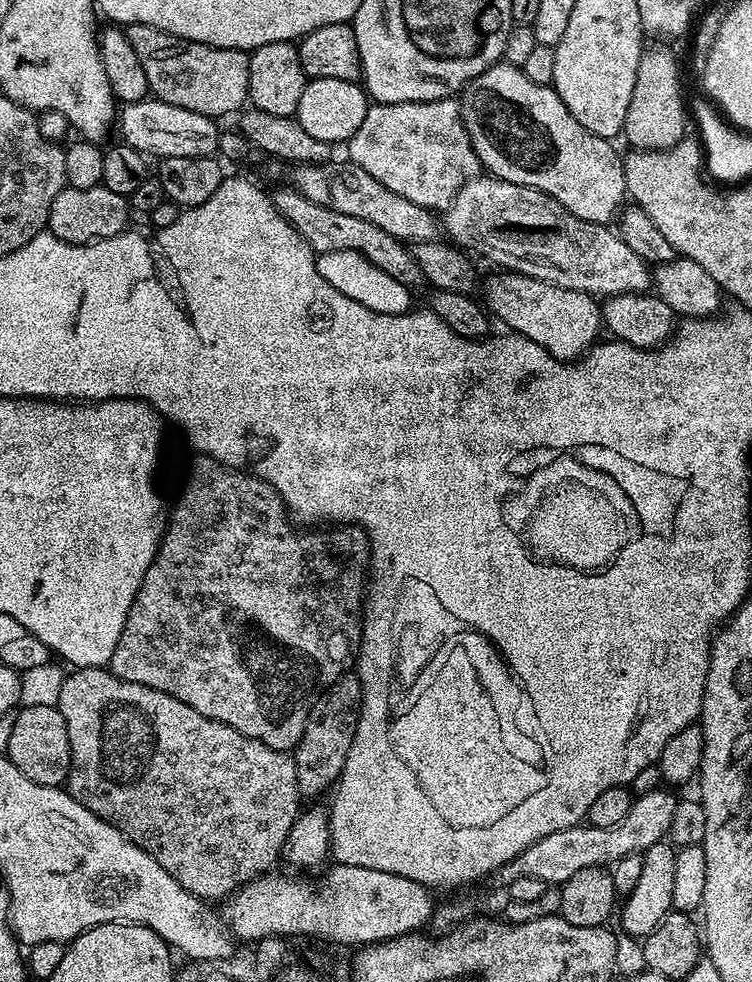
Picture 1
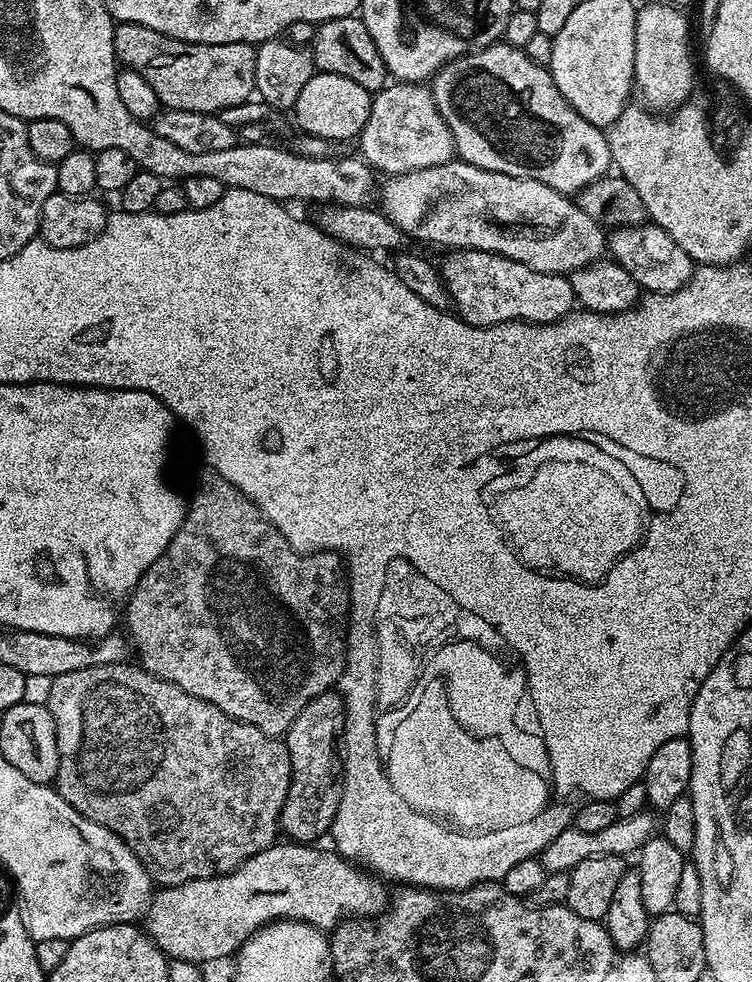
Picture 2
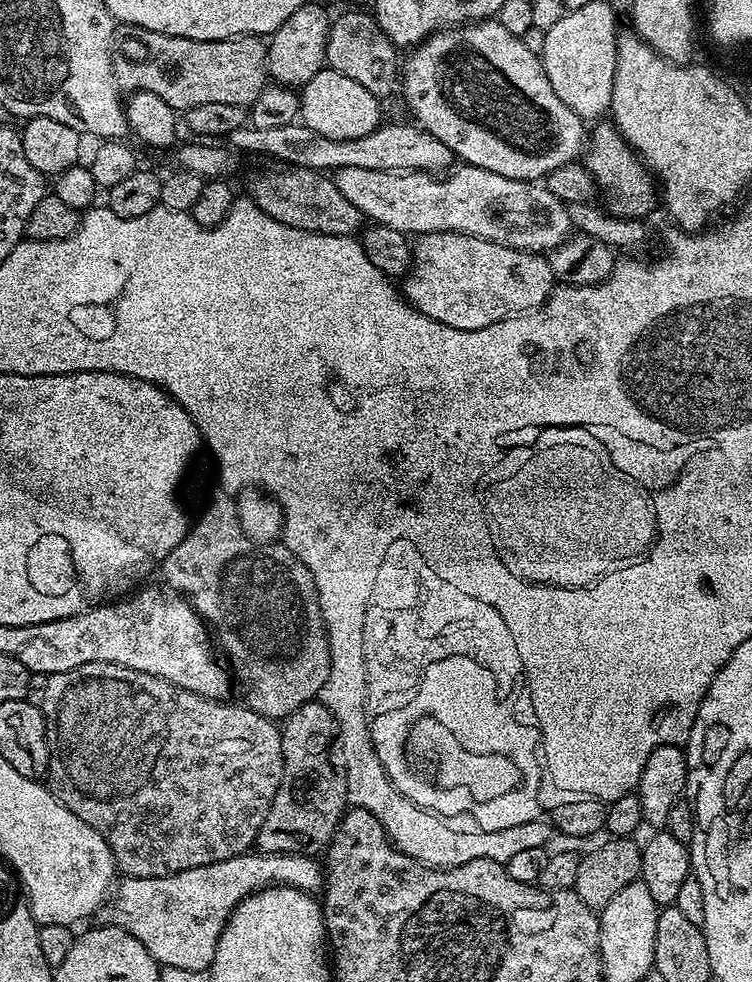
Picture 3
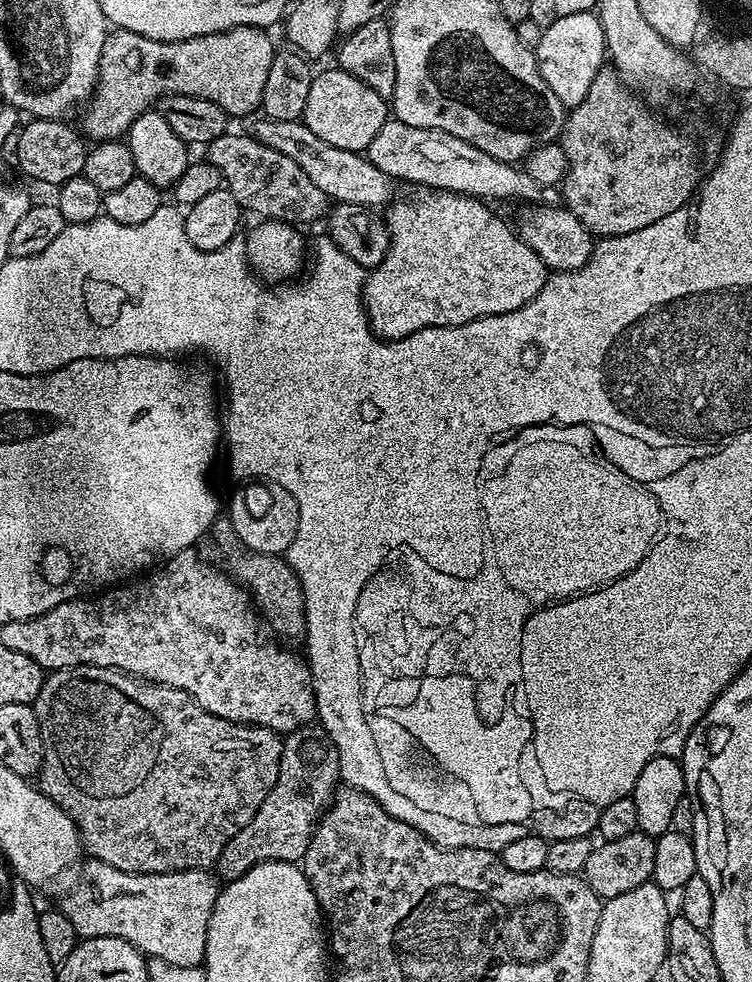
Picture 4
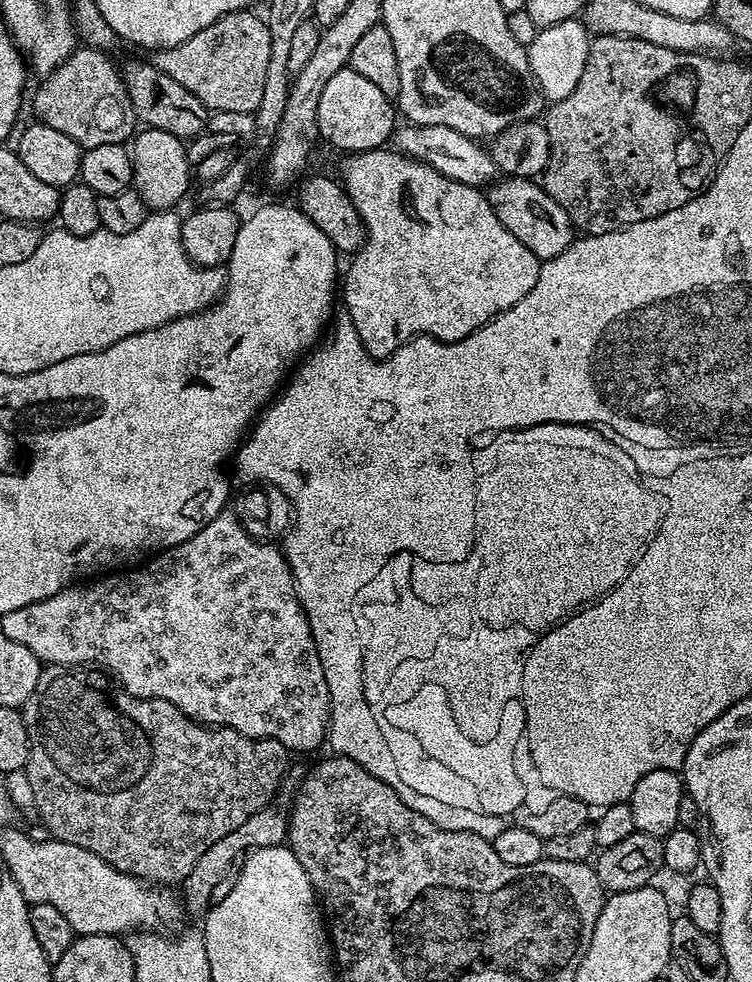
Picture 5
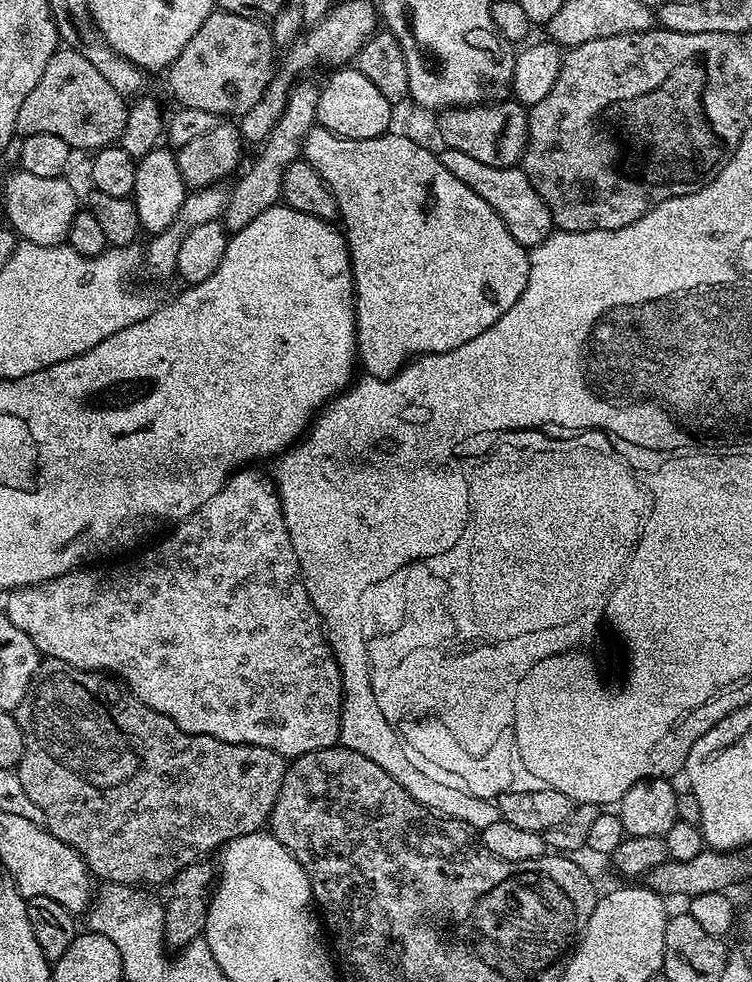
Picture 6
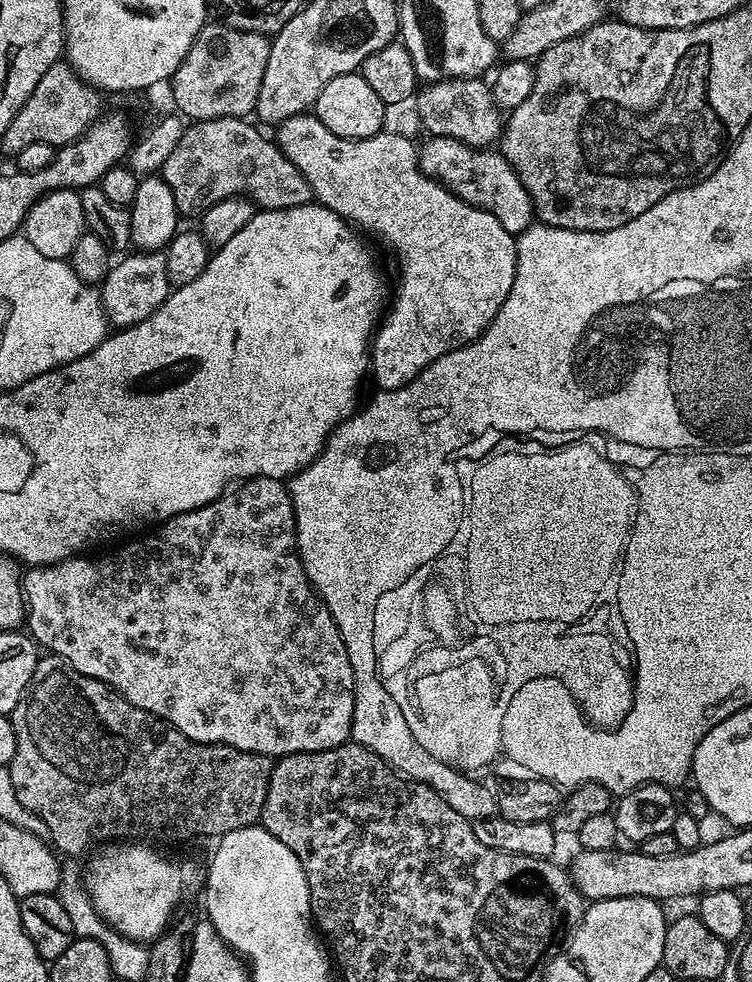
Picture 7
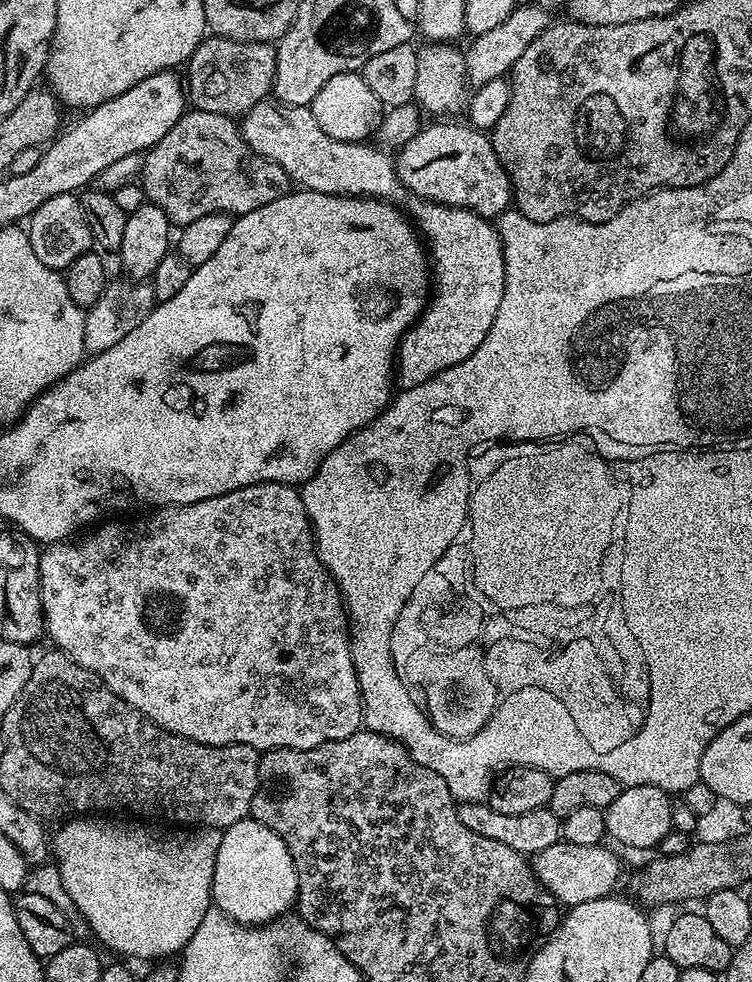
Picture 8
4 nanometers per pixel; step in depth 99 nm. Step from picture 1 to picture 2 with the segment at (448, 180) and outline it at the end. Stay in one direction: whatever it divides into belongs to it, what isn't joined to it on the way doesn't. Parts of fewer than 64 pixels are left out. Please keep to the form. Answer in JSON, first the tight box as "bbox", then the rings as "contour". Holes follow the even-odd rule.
{"bbox":[358,82,456,176],"contour":[[[389,82],[381,92],[375,93],[370,118],[366,118],[366,126],[358,137],[359,144],[359,155],[364,163],[388,176],[434,168],[449,163],[456,156],[450,126],[446,126],[442,114],[438,114],[431,87],[423,83]]]}

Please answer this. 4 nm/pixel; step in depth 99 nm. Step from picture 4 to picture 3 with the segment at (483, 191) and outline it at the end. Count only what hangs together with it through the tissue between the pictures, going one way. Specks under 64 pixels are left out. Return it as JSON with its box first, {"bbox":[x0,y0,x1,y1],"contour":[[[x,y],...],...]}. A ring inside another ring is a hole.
{"bbox":[226,122,454,174],"contour":[[[302,122],[266,130],[245,126],[229,133],[226,140],[237,153],[257,152],[260,156],[281,160],[278,161],[281,165],[312,168],[321,174],[335,172],[346,166],[387,172],[419,171],[440,174],[447,171],[452,166],[451,162],[454,162],[454,155],[449,147],[439,142],[434,135],[421,129],[419,125],[407,123],[385,123],[370,134],[363,135],[362,138],[344,140],[326,138],[326,134],[318,134]]]}

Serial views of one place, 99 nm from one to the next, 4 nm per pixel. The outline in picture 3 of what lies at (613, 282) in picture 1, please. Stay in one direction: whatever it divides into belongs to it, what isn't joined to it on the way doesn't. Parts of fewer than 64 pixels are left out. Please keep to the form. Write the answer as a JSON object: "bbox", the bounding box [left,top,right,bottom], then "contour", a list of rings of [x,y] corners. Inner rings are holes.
{"bbox":[334,166,573,254],"contour":[[[346,166],[334,172],[334,181],[338,190],[342,190],[348,201],[353,206],[358,206],[360,213],[371,223],[390,226],[390,230],[398,230],[405,234],[461,232],[486,238],[490,242],[498,242],[502,246],[510,246],[514,250],[547,254],[559,244],[563,244],[573,231],[568,205],[554,198],[554,194],[550,194],[550,190],[543,183],[502,178],[502,174],[471,166],[460,166],[457,172],[454,171],[439,176],[430,172],[387,172]]]}

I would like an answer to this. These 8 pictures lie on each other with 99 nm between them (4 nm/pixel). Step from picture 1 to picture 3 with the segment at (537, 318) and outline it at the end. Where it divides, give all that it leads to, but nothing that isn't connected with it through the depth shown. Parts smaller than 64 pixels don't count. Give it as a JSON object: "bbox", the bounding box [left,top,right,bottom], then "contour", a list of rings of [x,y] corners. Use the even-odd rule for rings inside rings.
{"bbox":[402,232,553,330],"contour":[[[425,232],[417,235],[412,244],[412,267],[408,269],[408,275],[403,277],[402,296],[408,303],[414,305],[419,312],[426,314],[426,318],[434,318],[446,326],[454,326],[454,330],[482,330],[494,322],[505,320],[508,316],[515,316],[541,308],[547,302],[553,287],[552,267],[548,265],[547,259],[543,255],[514,250],[510,246],[502,246],[498,242],[490,242],[486,238],[478,238],[461,232]]]}

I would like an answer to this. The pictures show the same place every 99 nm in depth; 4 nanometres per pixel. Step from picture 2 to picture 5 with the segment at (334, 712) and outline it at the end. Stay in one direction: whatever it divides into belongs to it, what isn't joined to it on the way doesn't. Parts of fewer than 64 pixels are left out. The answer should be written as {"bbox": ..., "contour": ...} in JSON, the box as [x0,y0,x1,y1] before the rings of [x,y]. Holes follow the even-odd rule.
{"bbox":[182,802,290,917],"contour":[[[273,802],[267,804],[258,814],[250,814],[238,830],[230,830],[226,838],[218,838],[198,862],[194,862],[194,870],[182,881],[182,903],[189,917],[203,917],[213,903],[224,896],[232,888],[232,884],[240,877],[242,866],[248,861],[248,855],[259,848],[275,848],[283,845],[288,839],[288,818],[290,808],[287,803]]]}

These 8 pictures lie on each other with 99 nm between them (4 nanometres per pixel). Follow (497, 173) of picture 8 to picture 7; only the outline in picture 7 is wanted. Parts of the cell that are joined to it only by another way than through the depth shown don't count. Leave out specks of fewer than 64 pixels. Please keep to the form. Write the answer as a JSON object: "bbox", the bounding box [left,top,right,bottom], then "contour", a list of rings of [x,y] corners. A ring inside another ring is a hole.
{"bbox":[419,136,534,234],"contour":[[[433,136],[425,139],[425,144],[419,145],[420,169],[432,176],[439,184],[445,184],[458,198],[467,204],[486,210],[506,226],[506,230],[519,234],[531,228],[534,223],[532,199],[522,186],[518,174],[501,156],[499,151],[471,148],[454,138]]]}

